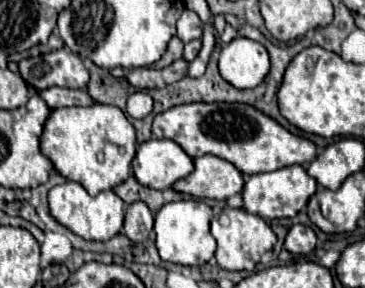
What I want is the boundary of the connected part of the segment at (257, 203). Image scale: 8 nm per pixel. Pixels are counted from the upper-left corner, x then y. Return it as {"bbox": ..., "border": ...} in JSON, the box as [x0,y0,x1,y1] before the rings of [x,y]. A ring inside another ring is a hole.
{"bbox":[242,166,318,220],"border":[[[286,166],[266,174],[254,174],[254,176],[248,176],[244,184],[244,192],[242,192],[244,210],[250,214],[258,214],[266,220],[284,218],[284,216],[292,218],[308,204],[316,188],[318,188],[318,182],[312,176],[308,176],[304,166]]]}

